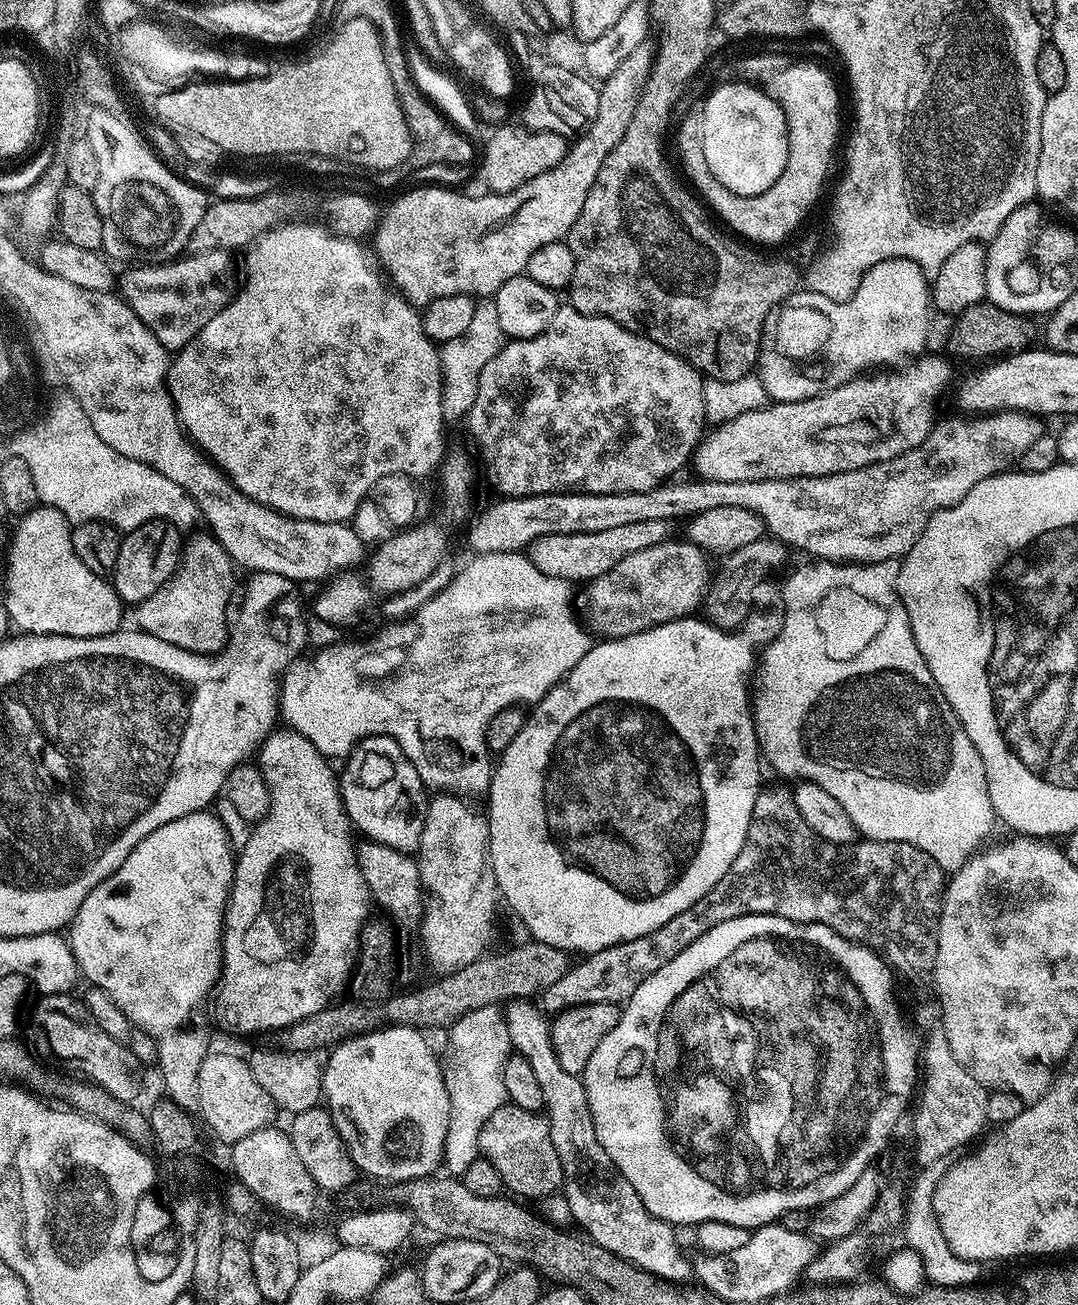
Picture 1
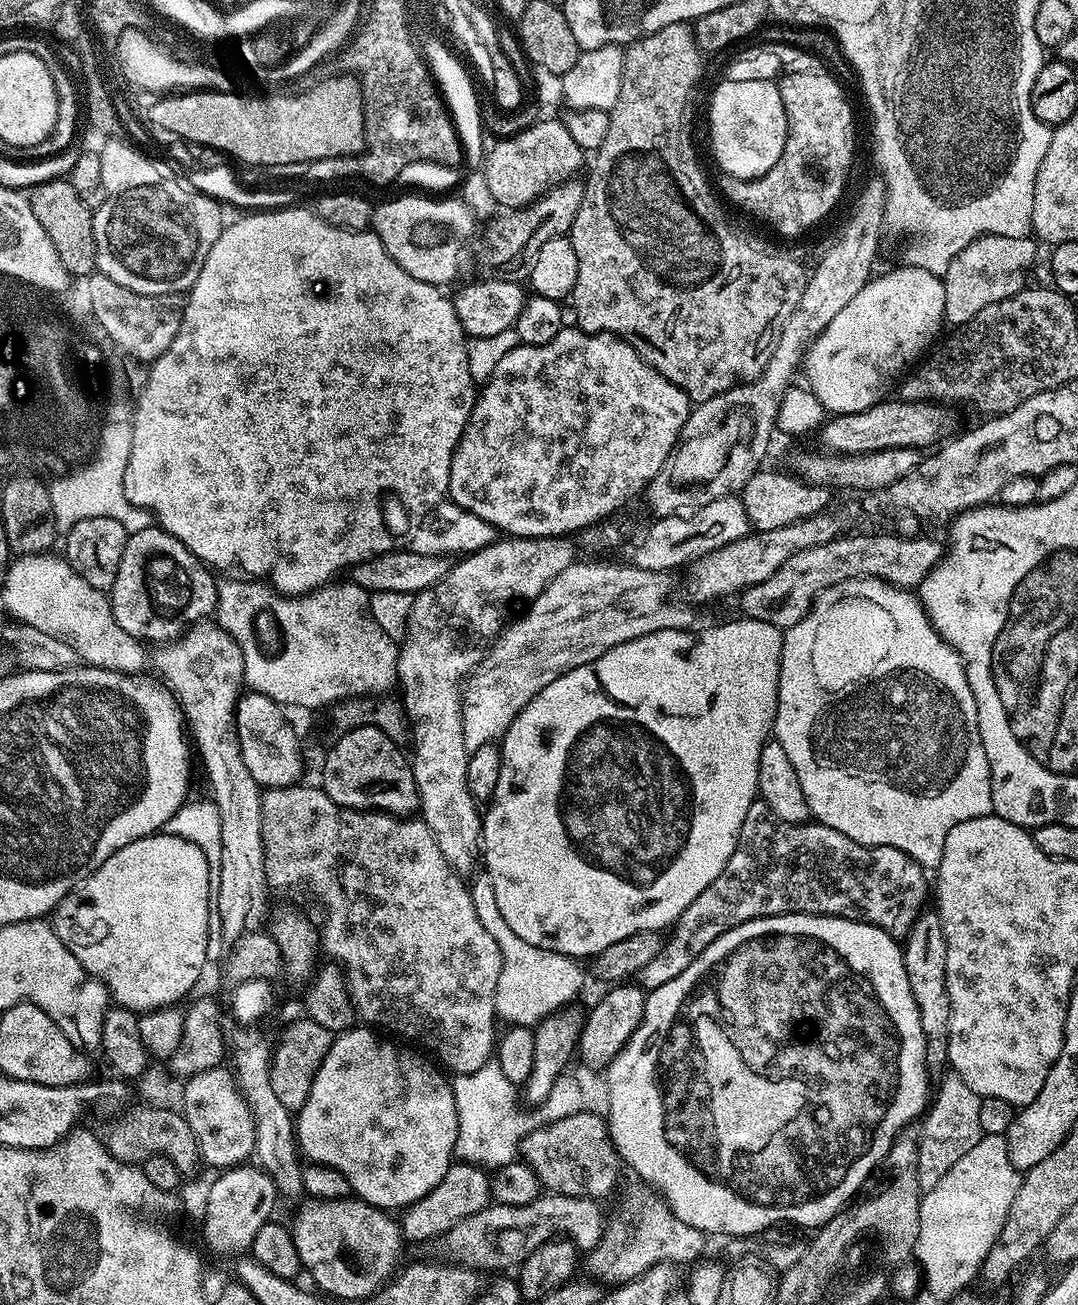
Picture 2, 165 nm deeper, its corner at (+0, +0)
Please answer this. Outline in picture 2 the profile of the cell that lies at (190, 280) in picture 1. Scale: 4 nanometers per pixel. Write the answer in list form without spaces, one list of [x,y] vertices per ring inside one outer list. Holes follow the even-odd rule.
[[[95,271],[87,277],[87,293],[94,306],[94,312],[99,314],[104,326],[112,332],[112,336],[124,344],[128,351],[137,356],[152,357],[168,349],[170,342],[180,329],[182,304],[175,295],[147,296],[134,294],[134,290],[126,290],[126,286],[118,286],[118,282],[110,282],[101,272]]]

